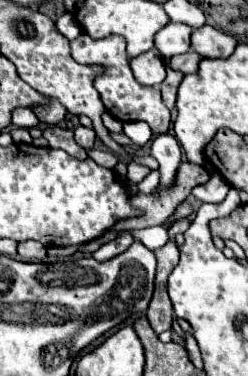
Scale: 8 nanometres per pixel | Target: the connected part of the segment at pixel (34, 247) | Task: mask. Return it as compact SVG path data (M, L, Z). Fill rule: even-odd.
M21 241L17 247L17 257L19 259L43 259L47 253L47 247L41 241Z

